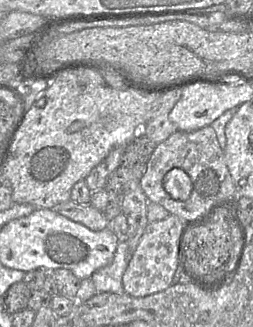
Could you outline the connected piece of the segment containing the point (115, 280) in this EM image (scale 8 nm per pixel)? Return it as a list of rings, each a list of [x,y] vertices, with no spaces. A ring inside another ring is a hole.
[[[119,242],[111,263],[98,269],[91,275],[96,293],[125,294],[122,285],[122,277],[131,258],[130,250],[126,242]]]

